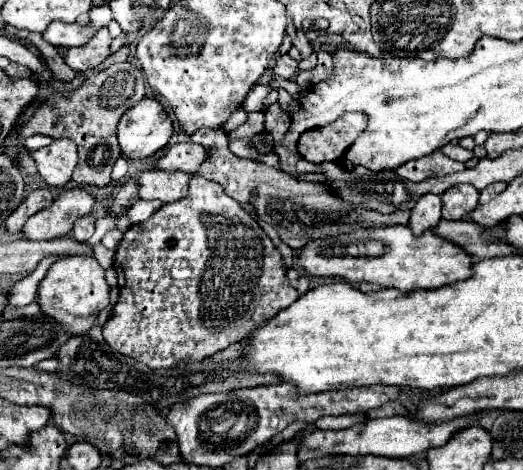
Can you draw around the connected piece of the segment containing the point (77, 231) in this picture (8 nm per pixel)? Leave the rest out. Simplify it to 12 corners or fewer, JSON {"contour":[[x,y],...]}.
{"contour":[[80,217],[72,229],[72,237],[80,243],[94,233],[94,217]]}

